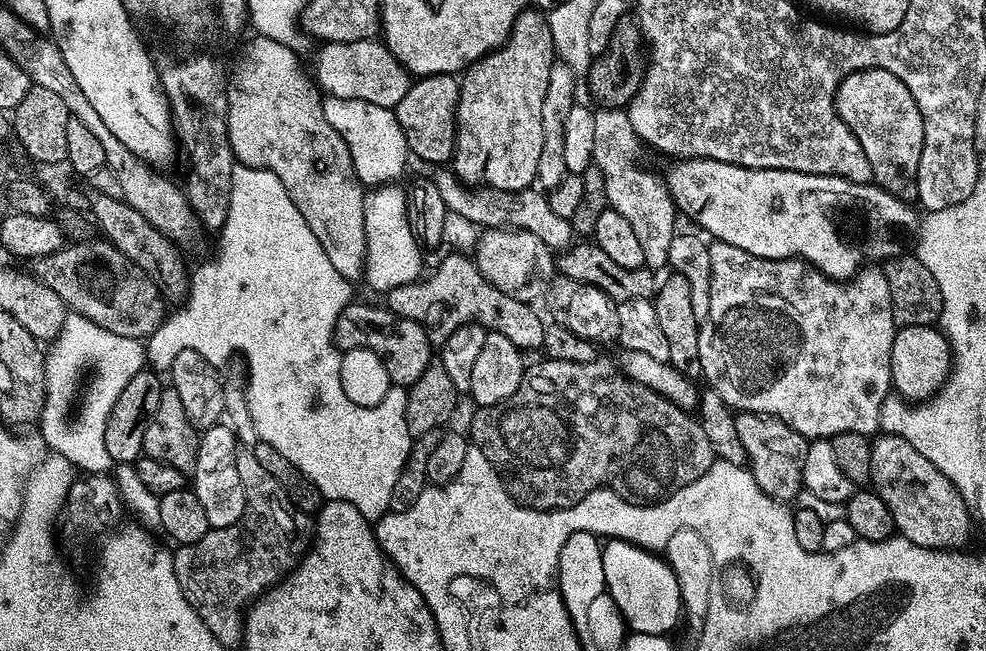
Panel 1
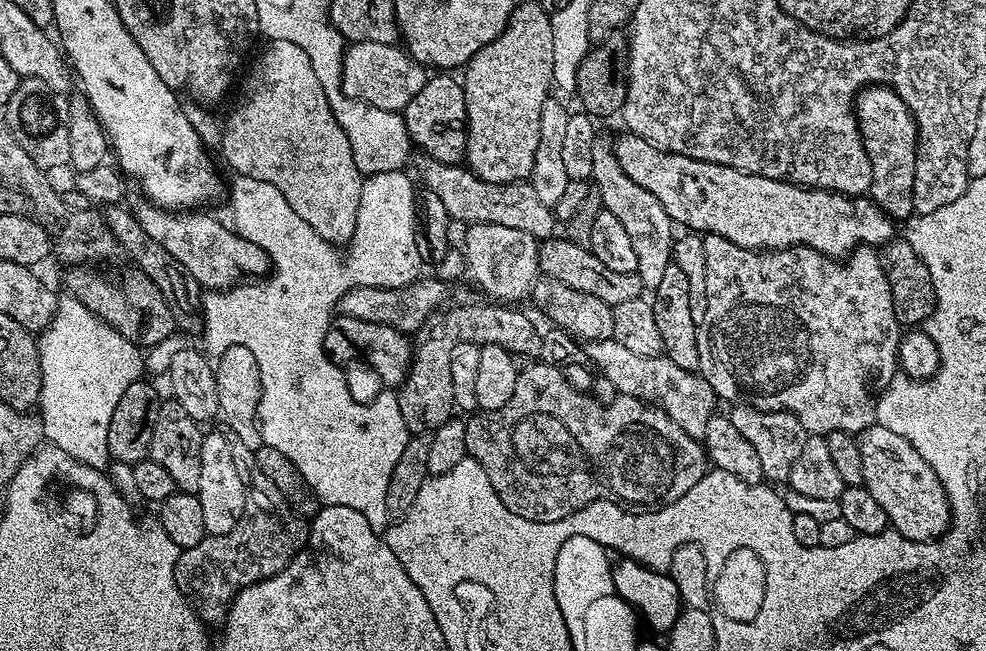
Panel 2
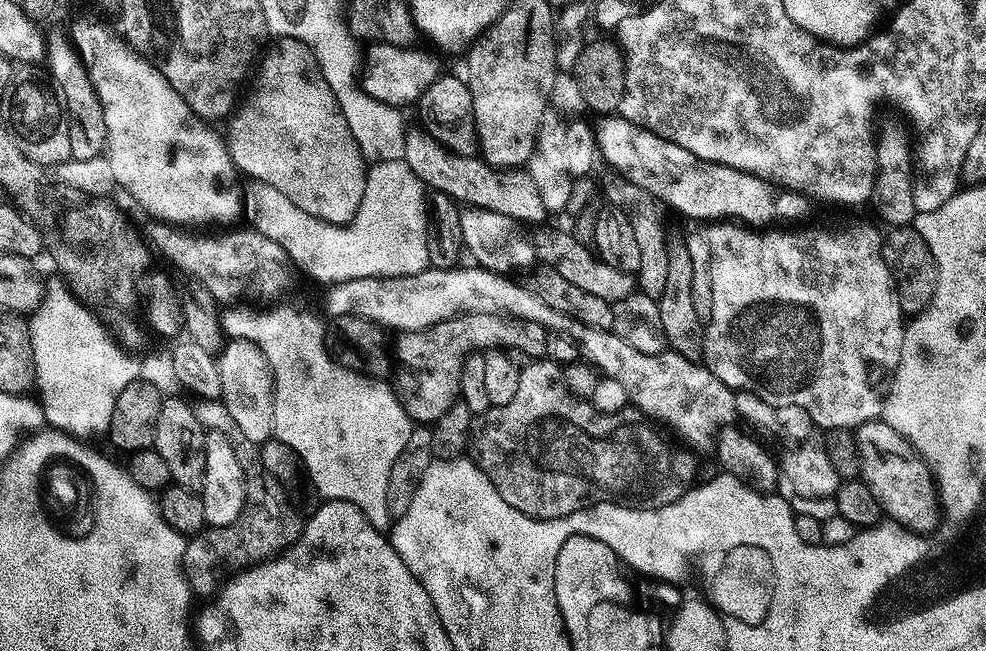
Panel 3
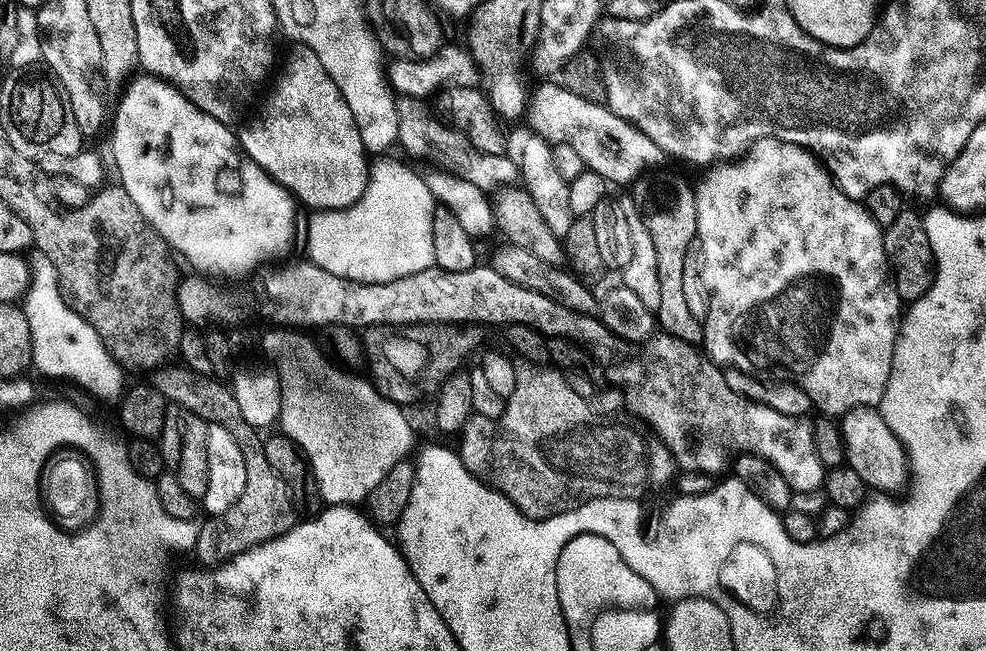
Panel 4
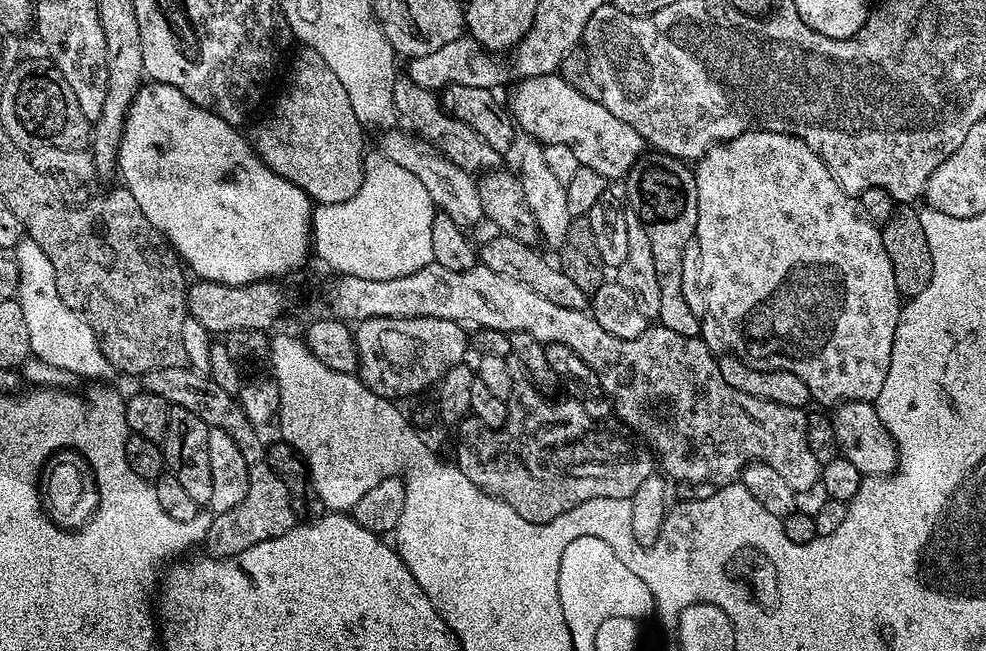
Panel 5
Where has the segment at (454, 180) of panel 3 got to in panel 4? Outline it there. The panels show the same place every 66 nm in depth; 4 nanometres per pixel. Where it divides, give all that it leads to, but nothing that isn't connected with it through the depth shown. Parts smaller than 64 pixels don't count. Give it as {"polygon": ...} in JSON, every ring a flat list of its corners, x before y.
{"polygon":[[400,96,397,99,399,147,404,147,420,160,433,160,441,173,470,182,470,186,478,186,486,194,492,194,495,188,507,189,520,180,520,165,513,157,511,160,511,155,499,156,478,150,461,132,424,104,427,103,419,96]]}

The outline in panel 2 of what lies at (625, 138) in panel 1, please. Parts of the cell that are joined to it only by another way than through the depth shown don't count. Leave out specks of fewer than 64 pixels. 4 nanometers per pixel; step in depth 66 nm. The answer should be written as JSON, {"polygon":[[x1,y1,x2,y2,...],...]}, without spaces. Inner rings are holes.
{"polygon":[[602,138,596,140,594,146,594,166,590,177,594,190,600,196,603,211,614,214,622,226,626,226,626,234,630,234,630,242,634,242,634,254,638,254,638,266,635,273,640,278,640,287,644,290,655,290,662,283,666,274,666,266,674,263,674,239,672,228,674,221,666,214,662,202,638,186,622,170,613,145],[596,183,596,184,595,184]]}

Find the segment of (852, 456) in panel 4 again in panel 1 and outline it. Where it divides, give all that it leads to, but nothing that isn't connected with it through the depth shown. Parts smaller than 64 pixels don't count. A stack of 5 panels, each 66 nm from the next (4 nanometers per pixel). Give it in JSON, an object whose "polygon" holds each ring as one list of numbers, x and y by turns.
{"polygon":[[880,434,871,441,870,450,870,484,882,502,890,506,890,514,894,514,896,532,907,543,916,544,919,548,938,548,941,550,956,550,968,540,968,508,969,505,960,497,959,488,954,487,950,478,928,456,918,454,906,438,891,434]]}

